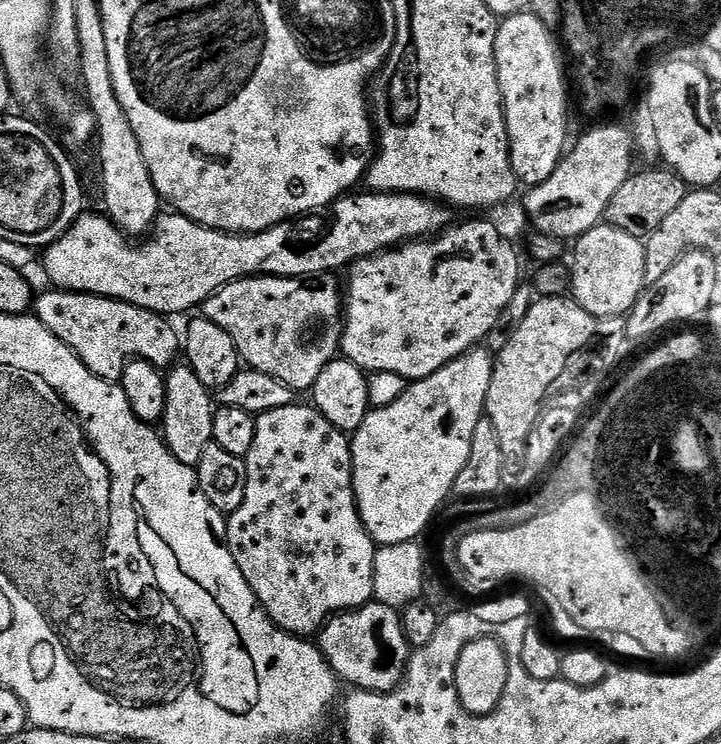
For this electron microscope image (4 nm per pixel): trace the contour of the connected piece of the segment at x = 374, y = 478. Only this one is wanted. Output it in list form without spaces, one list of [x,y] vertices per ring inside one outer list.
[[[487,347],[471,348],[442,370],[409,383],[398,402],[371,409],[362,426],[351,433],[356,508],[378,546],[420,538],[416,536],[427,530],[436,507],[453,495],[458,474],[470,458],[474,426],[485,419],[484,403],[493,363],[493,353]]]

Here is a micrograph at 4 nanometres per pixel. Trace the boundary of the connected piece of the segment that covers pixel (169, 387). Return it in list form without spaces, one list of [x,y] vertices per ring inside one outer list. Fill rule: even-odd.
[[[176,366],[167,373],[162,439],[174,454],[174,458],[178,458],[178,462],[193,466],[199,462],[202,458],[202,450],[206,450],[206,446],[213,443],[215,413],[213,393],[206,386],[202,386],[202,382],[198,382],[198,374],[194,374],[192,368]]]

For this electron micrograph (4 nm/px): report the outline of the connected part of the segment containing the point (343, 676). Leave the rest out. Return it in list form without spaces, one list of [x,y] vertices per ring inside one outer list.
[[[369,602],[351,612],[338,612],[330,617],[318,633],[318,647],[337,680],[345,685],[353,684],[350,685],[353,689],[369,693],[392,692],[403,678],[410,655],[408,639],[406,634],[402,634],[400,612],[393,605],[383,602]]]

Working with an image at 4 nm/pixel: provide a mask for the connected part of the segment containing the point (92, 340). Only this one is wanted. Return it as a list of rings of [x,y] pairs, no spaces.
[[[51,291],[44,292],[41,296],[39,293],[35,297],[36,319],[98,378],[119,381],[125,363],[131,360],[145,360],[161,370],[171,369],[177,363],[182,340],[178,332],[172,329],[173,321],[161,313],[105,296],[87,296],[85,292]]]

